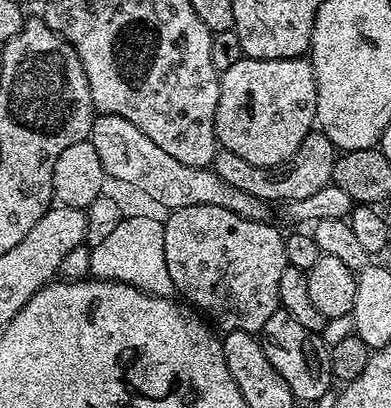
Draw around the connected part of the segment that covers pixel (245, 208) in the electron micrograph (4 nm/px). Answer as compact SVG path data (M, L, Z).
M97 114L92 120L90 140L98 151L102 169L109 180L117 179L167 209L177 211L186 205L218 205L218 209L230 209L230 213L238 213L238 217L246 217L250 221L271 218L271 206L264 200L242 189L234 189L234 185L222 181L220 174L212 167L182 165L182 161L177 161L159 145L154 145L154 141L150 141L138 125L130 125L126 117Z

